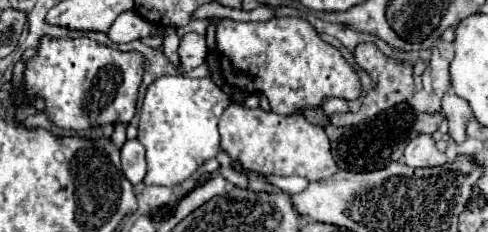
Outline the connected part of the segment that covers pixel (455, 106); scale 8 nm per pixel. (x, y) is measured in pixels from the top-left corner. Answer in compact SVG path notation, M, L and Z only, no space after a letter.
M448 92L444 98L442 98L442 112L448 120L448 134L450 138L456 142L456 144L462 144L466 140L466 124L468 120L472 120L472 110L468 106L466 100L458 98L454 92Z

